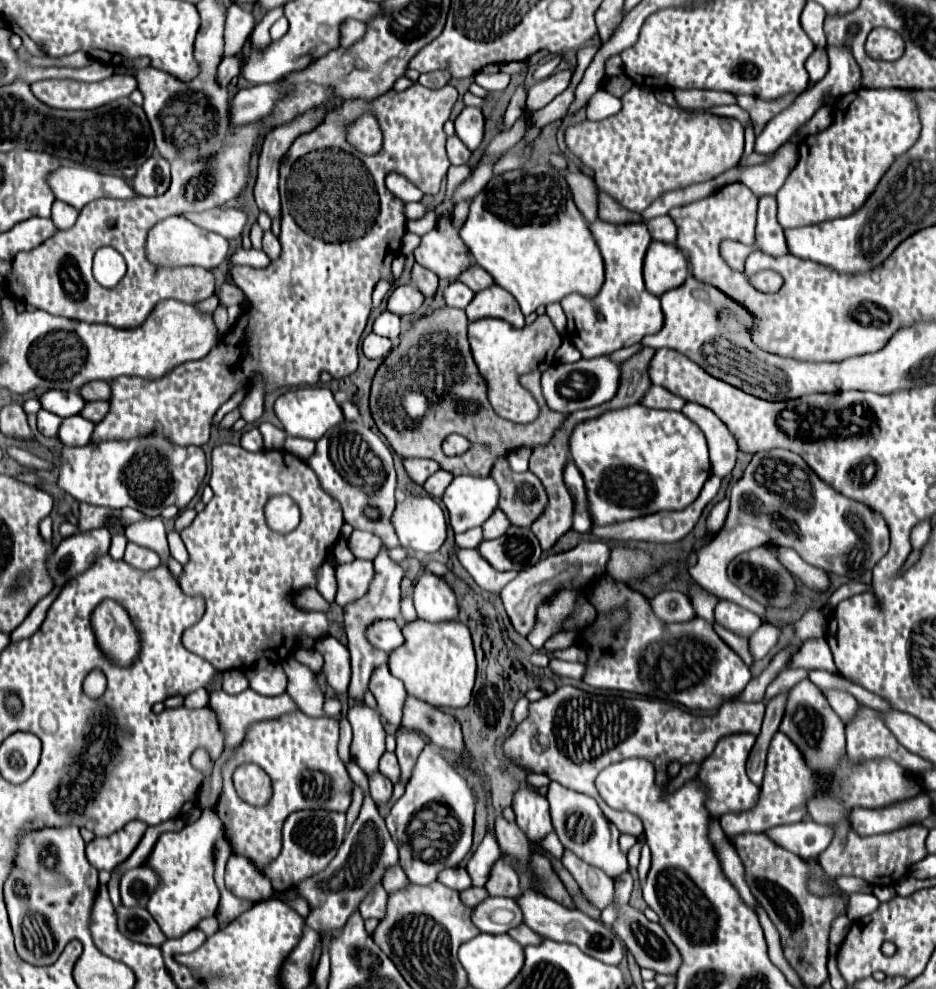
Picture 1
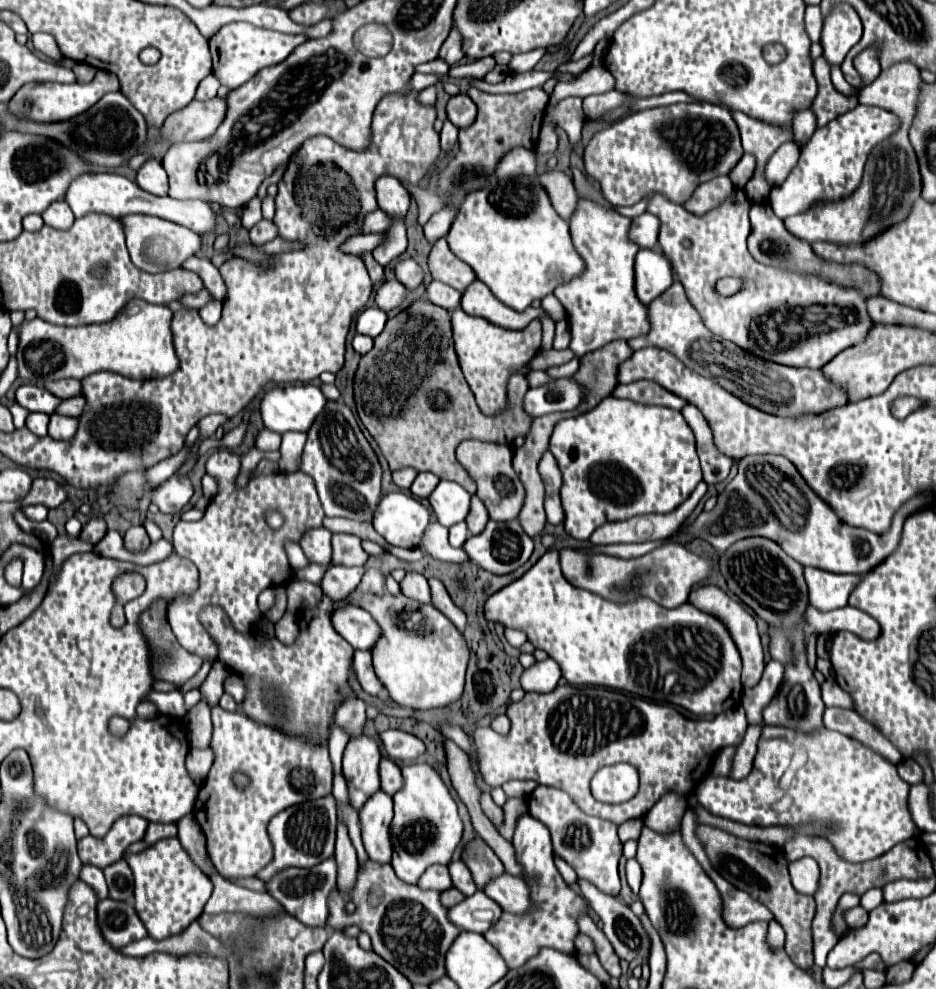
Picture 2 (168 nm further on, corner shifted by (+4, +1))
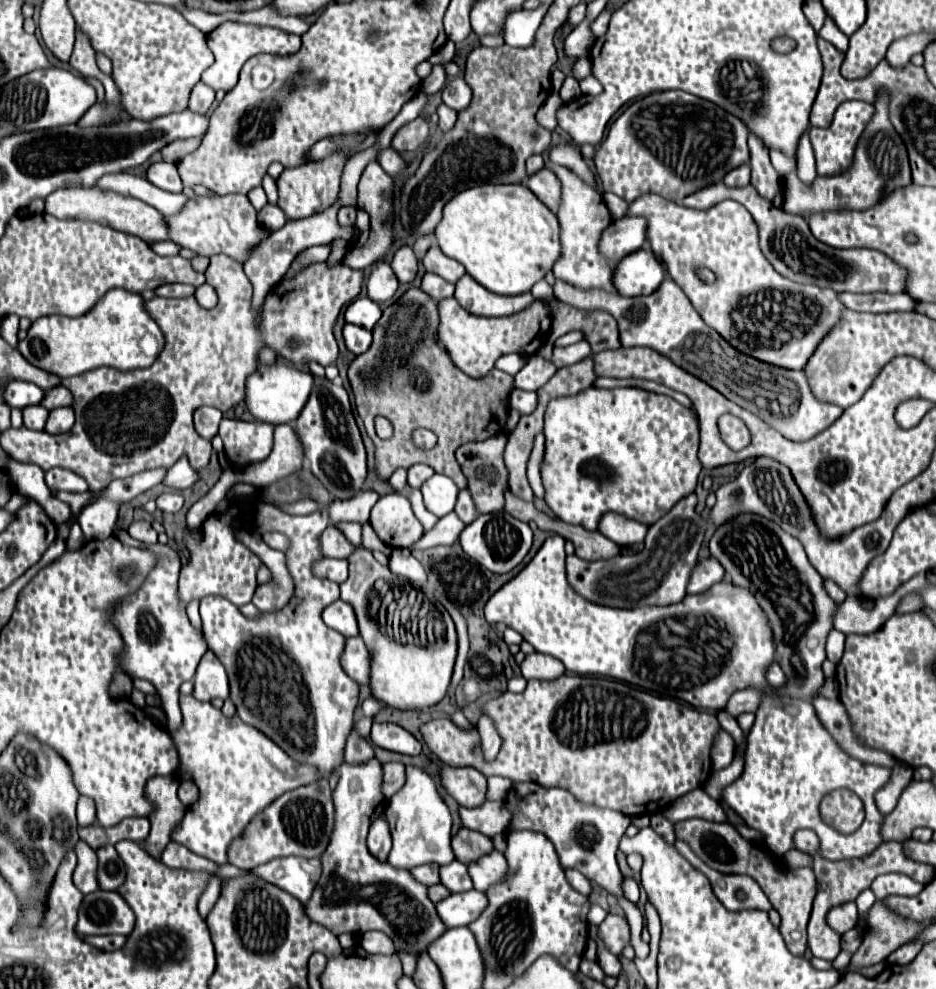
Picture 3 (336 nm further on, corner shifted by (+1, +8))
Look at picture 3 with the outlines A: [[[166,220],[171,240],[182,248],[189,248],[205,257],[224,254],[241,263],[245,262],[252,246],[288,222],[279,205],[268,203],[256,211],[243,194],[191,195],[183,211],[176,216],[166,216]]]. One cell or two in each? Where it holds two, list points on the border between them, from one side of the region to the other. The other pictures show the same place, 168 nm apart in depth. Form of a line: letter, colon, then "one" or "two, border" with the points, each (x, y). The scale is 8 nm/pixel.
A: two, border (258, 211), (256, 214), (258, 223), (270, 232)

